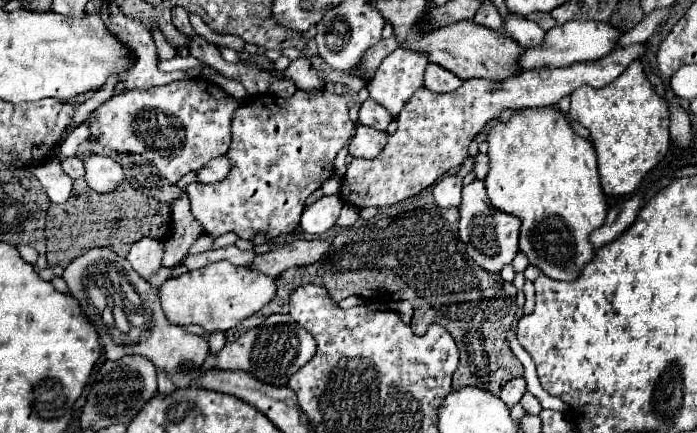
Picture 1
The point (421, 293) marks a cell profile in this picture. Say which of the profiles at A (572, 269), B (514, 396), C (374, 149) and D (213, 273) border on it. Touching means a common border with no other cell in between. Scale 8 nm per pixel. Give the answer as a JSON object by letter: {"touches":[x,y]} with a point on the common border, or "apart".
{"A":"apart","B":{"touches":[508,381]},"C":"apart","D":{"touches":[259,310]}}

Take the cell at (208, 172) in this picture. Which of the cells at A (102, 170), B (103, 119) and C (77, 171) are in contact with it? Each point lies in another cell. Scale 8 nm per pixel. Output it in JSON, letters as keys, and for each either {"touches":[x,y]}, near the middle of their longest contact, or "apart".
{"A":"apart","B":{"touches":[210,160]},"C":"apart"}

